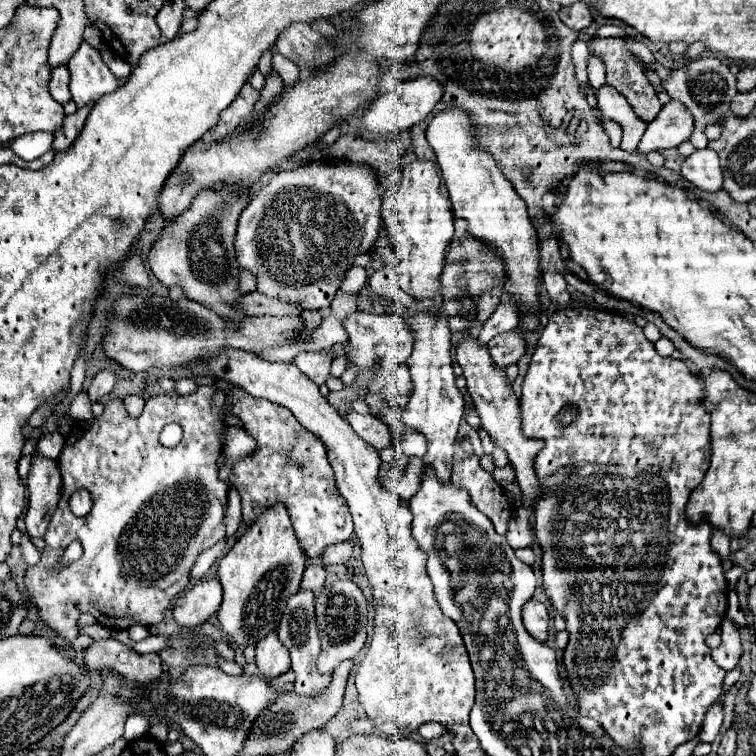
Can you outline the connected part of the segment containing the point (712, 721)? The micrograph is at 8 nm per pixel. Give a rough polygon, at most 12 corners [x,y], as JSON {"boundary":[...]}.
{"boundary":[[720,702],[708,710],[698,738],[714,742],[722,730]]}

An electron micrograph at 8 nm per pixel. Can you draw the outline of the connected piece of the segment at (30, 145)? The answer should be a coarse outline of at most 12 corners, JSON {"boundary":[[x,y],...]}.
{"boundary":[[36,132],[12,142],[22,160],[36,160],[52,146],[52,134]]}

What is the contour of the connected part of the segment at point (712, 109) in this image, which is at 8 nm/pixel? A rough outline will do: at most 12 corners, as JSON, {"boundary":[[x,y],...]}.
{"boundary":[[718,56],[662,82],[694,116],[690,142],[706,148],[708,124],[730,110],[736,78]]}

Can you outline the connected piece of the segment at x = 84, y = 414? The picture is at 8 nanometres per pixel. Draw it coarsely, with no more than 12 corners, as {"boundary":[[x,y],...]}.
{"boundary":[[76,394],[70,404],[74,420],[92,420],[88,394]]}

